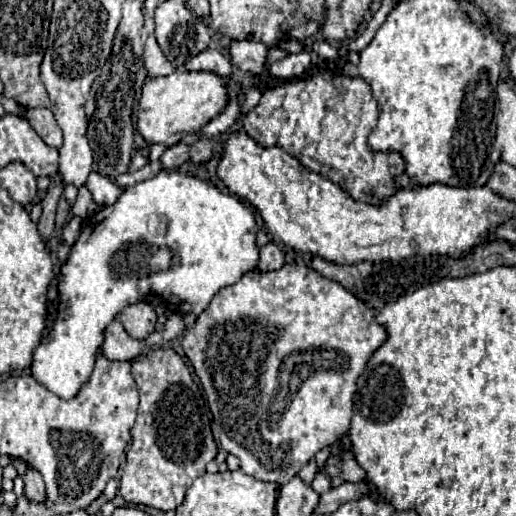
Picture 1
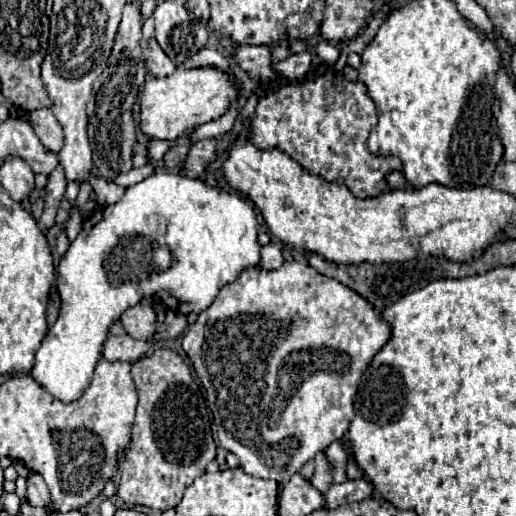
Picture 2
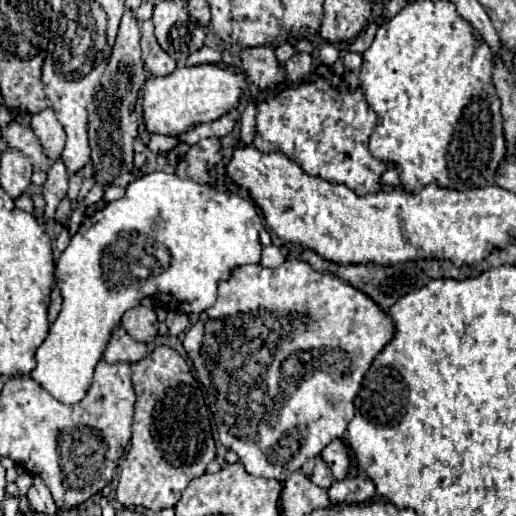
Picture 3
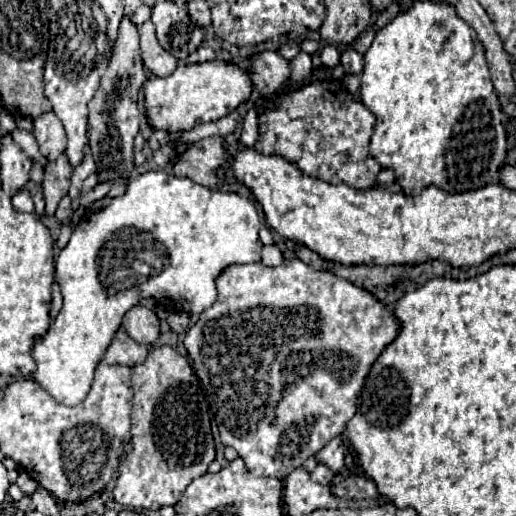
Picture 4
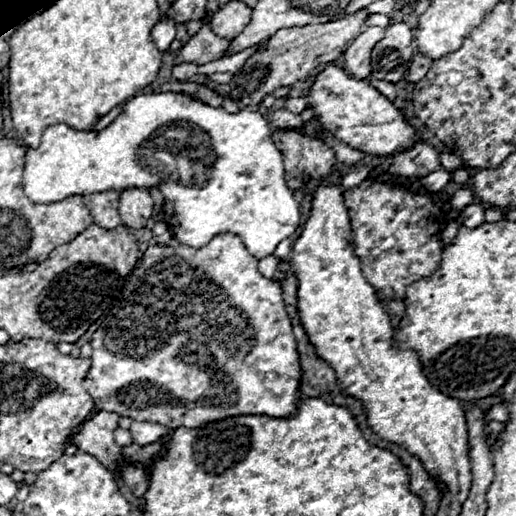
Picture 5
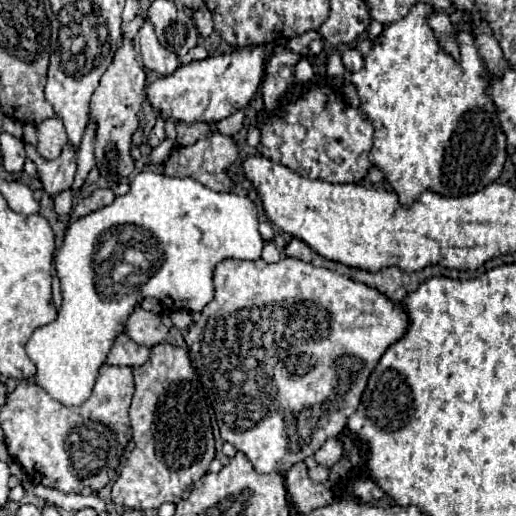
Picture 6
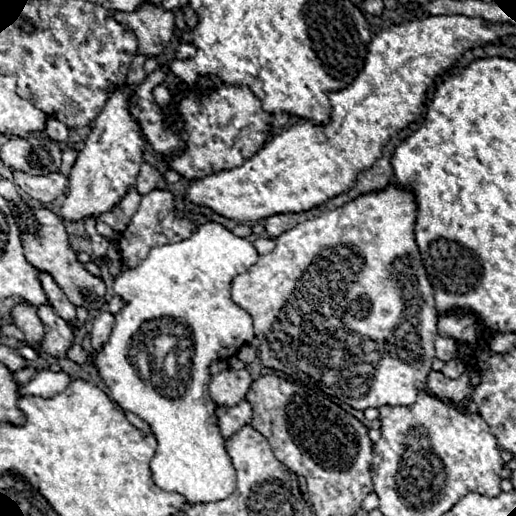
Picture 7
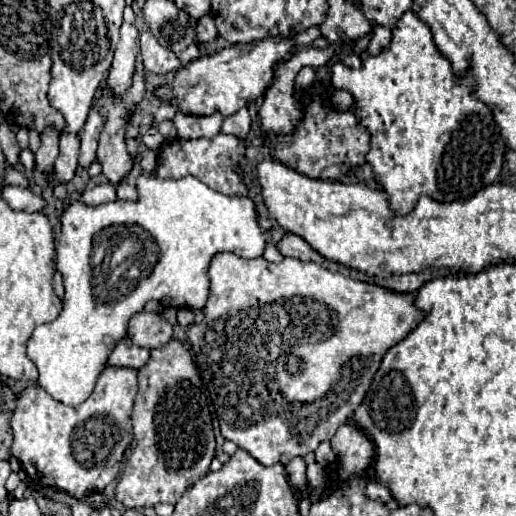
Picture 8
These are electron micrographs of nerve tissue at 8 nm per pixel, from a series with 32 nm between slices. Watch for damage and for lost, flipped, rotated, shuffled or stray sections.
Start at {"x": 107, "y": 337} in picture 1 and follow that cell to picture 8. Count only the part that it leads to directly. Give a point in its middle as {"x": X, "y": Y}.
{"x": 127, "y": 355}

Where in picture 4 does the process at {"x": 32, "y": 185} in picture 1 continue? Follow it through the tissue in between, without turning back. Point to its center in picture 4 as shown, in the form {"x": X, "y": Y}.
{"x": 16, "y": 169}

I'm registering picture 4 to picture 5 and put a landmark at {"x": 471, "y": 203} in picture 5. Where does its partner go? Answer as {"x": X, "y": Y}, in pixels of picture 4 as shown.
{"x": 341, "y": 54}

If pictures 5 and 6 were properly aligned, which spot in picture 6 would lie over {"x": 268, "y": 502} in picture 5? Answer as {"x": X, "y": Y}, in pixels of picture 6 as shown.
{"x": 460, "y": 396}

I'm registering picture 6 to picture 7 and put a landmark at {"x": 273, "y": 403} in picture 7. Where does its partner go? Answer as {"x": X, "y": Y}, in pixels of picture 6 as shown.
{"x": 166, "y": 371}

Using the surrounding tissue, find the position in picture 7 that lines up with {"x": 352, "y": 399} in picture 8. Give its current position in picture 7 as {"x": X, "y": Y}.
{"x": 424, "y": 291}

